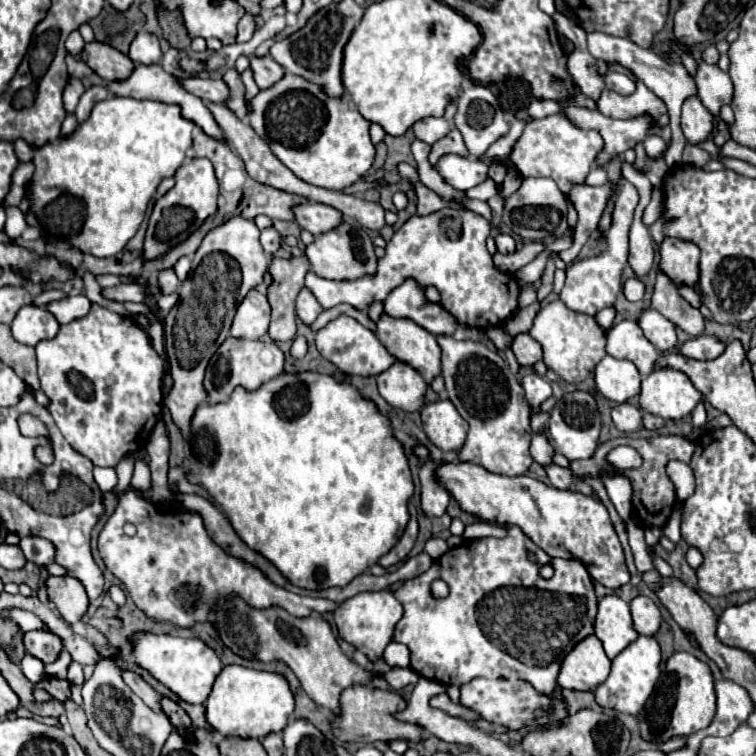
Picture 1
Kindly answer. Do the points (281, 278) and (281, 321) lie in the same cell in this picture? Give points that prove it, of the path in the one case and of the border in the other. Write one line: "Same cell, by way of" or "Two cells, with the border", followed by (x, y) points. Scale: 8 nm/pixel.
Same cell, by way of (285, 286), (285, 321)

